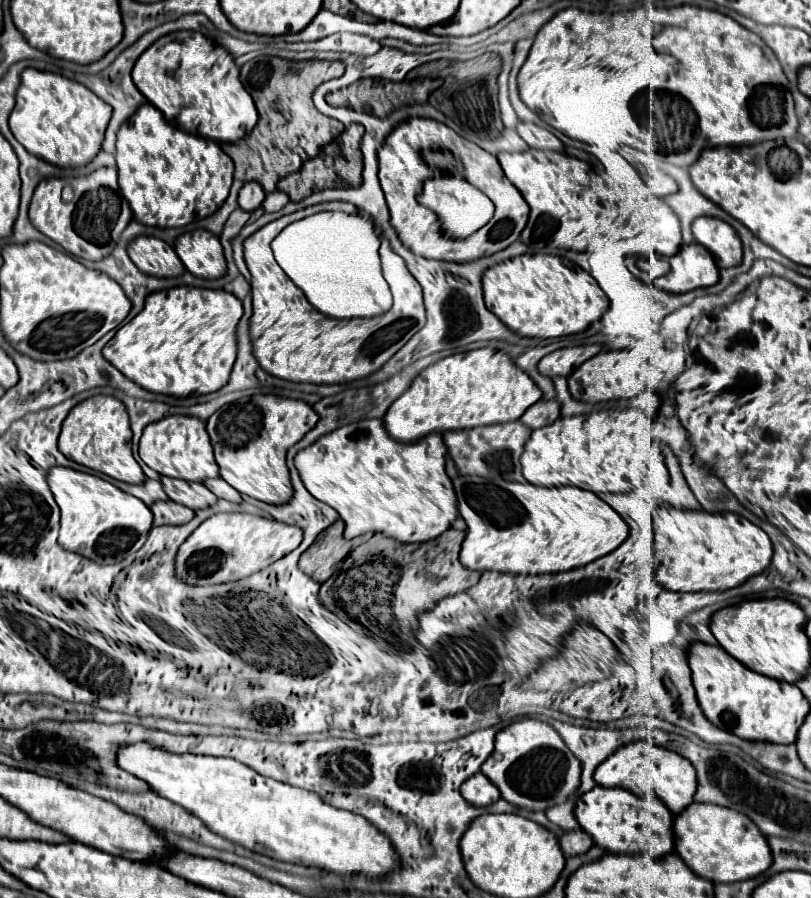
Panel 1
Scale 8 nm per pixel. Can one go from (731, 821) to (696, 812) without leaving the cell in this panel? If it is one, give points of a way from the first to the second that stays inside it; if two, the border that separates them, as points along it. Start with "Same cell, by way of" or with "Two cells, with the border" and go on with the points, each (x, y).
Same cell, by way of (708, 813)

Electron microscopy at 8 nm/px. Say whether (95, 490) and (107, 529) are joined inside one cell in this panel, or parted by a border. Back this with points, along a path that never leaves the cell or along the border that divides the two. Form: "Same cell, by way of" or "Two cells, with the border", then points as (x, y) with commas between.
Same cell, by way of (109, 510)

